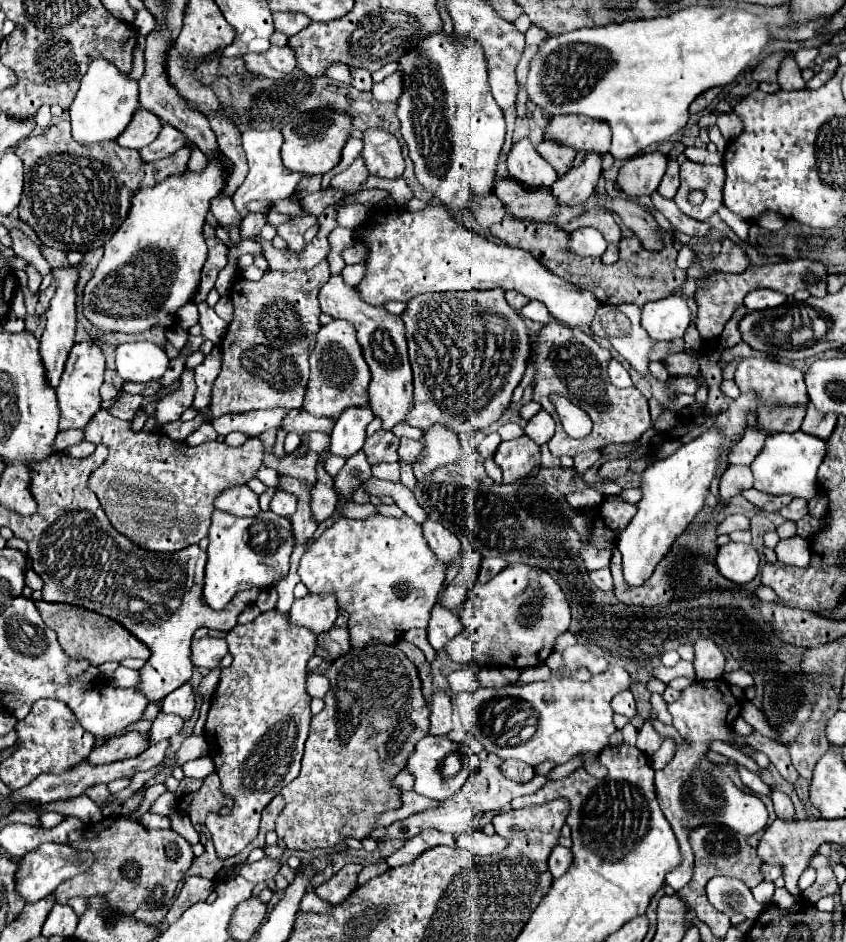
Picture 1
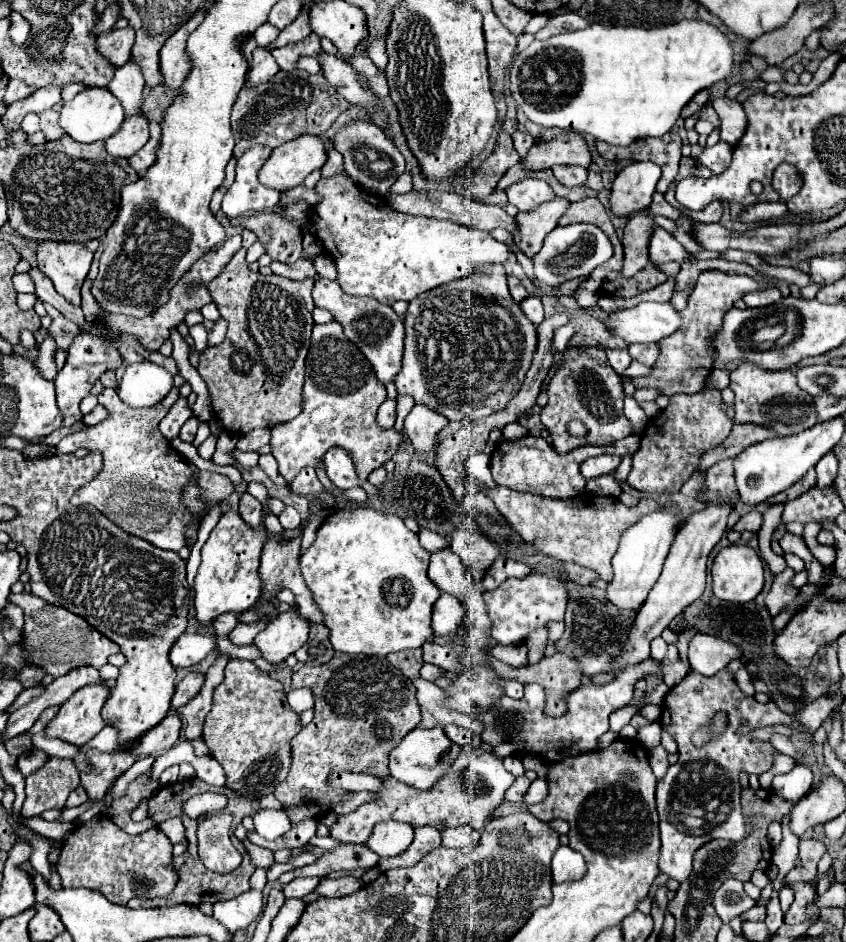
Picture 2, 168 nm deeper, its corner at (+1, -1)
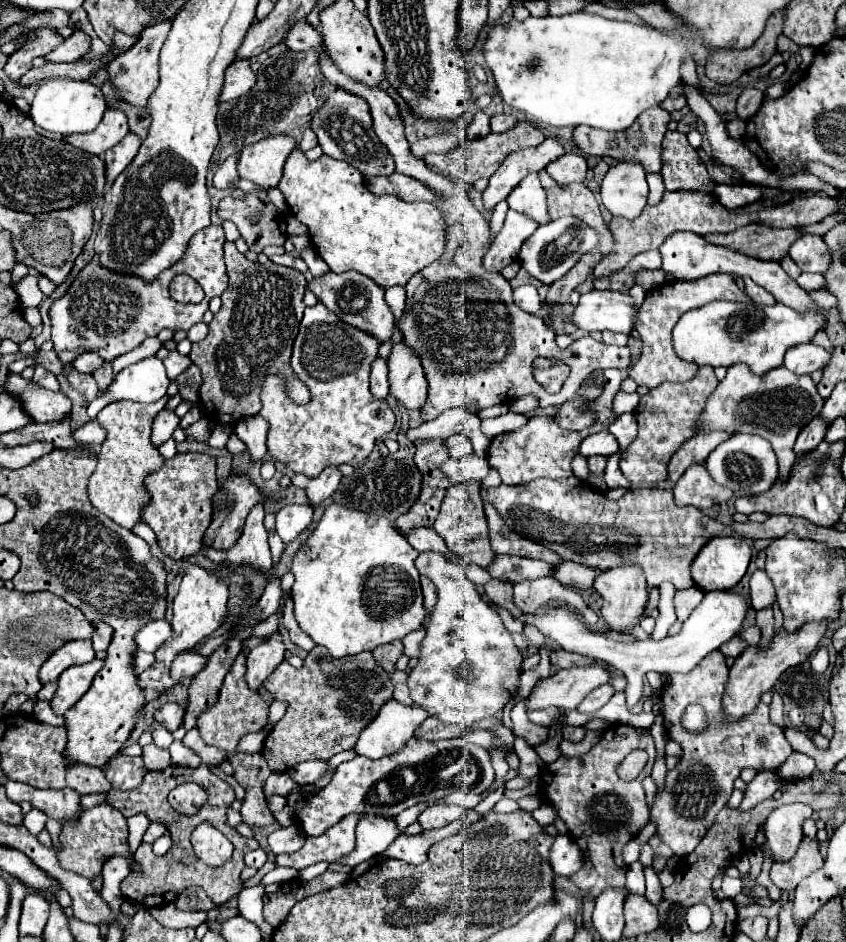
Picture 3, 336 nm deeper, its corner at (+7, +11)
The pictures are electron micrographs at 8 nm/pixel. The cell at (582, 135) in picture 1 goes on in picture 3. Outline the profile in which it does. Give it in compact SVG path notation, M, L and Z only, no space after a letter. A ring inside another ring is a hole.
M546 138L540 146L512 152L490 176L490 184L484 190L484 206L492 210L498 202L506 200L506 196L528 172L546 168L552 160L560 158L562 154L566 154L566 150L556 138Z

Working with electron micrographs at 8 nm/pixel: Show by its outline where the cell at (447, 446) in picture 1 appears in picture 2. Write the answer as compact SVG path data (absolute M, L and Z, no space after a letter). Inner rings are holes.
M414 404L414 408L404 420L404 430L418 452L436 452L436 434L446 424L448 420L436 410L424 404Z

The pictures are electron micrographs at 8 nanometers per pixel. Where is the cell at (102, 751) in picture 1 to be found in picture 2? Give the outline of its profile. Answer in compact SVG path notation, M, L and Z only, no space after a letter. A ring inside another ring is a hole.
M168 714L160 726L148 730L140 740L138 744L134 744L130 748L130 752L134 756L138 754L160 754L160 752L166 752L170 750L176 742L178 742L178 736L180 736L180 718L178 716L172 716Z

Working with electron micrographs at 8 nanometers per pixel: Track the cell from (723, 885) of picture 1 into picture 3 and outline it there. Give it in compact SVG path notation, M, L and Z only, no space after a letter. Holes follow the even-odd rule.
M724 876L722 878L722 892L728 896L728 898L734 898L742 892L742 882L740 878L730 878L730 876Z

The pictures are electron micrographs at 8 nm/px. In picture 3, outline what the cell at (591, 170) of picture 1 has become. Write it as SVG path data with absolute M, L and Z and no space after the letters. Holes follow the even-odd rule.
M508 210L504 228L494 238L488 254L484 256L486 270L502 270L504 266L512 264L518 258L522 242L530 238L536 228L538 222L530 220L530 216L522 216L522 212Z

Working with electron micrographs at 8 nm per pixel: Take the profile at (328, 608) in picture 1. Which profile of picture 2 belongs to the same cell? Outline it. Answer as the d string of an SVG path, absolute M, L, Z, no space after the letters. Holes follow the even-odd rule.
M290 608L280 614L272 624L268 624L256 638L254 644L262 652L262 658L270 664L284 662L290 654L294 654L308 638L310 622L298 614L298 610Z

